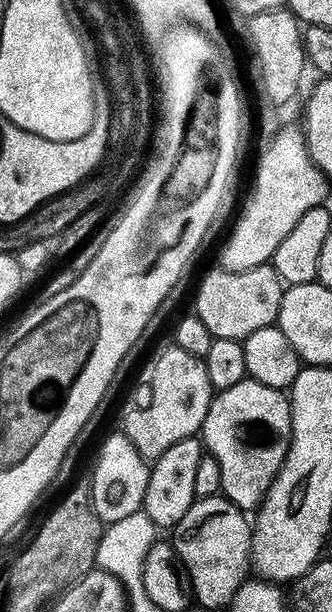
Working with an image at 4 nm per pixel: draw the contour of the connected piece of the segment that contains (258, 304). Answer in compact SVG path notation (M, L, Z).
M271 264L259 265L250 271L226 271L213 267L196 289L195 316L206 323L213 337L243 341L267 325L276 325L285 284Z

